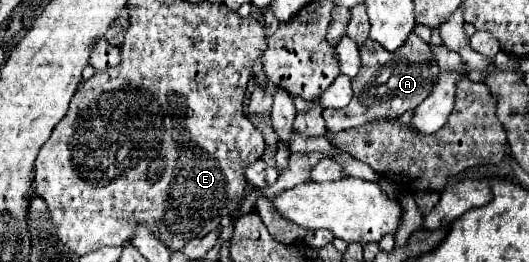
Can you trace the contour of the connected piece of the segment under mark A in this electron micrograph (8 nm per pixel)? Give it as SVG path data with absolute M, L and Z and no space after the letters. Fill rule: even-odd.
M411 33L403 47L397 51L385 51L373 39L367 39L361 47L361 67L367 67L367 83L359 75L359 95L345 109L325 109L323 119L329 131L343 131L351 127L365 125L373 119L397 119L405 111L415 109L431 91L435 77L439 75L439 65L435 63L429 45Z

